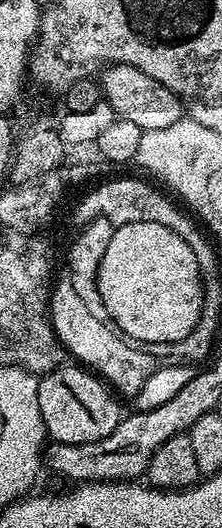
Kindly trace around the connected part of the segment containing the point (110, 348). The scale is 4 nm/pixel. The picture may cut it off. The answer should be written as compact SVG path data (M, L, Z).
M62 279L55 289L53 286L49 290L48 316L61 348L69 356L71 353L75 357L71 357L75 362L81 363L87 370L97 374L103 382L113 386L119 394L138 393L153 379L154 372L160 365L159 358L148 355L145 348L119 335L106 321L96 319L96 315L92 315L92 311L84 307L83 300L80 299L80 295L76 295L76 290L68 279Z

